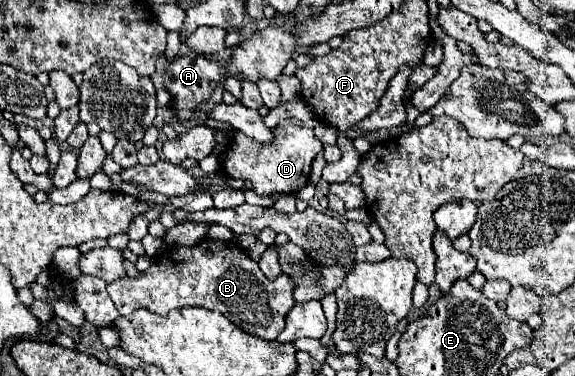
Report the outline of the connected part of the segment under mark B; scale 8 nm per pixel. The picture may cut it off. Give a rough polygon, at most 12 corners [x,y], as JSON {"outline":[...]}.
{"outline":[[167,249],[109,283],[123,317],[203,307],[277,339],[295,305],[245,249]]}

